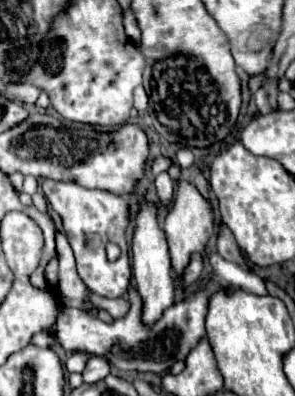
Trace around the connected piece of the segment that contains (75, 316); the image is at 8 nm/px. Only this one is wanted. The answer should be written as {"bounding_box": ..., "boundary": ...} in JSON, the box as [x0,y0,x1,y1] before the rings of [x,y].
{"bounding_box":[58,281,218,373],"boundary":[[[210,281],[206,285],[206,291],[188,297],[186,301],[174,303],[170,309],[164,311],[164,315],[154,323],[146,325],[142,323],[142,299],[134,287],[128,289],[130,293],[130,310],[126,317],[114,319],[112,323],[101,321],[97,317],[88,315],[82,309],[64,309],[58,315],[58,343],[66,351],[84,351],[90,355],[106,357],[108,363],[116,369],[124,371],[152,371],[152,373],[164,373],[172,367],[174,361],[186,359],[188,351],[204,337],[204,317],[206,317],[206,297],[210,297],[218,289],[216,281]]]}

